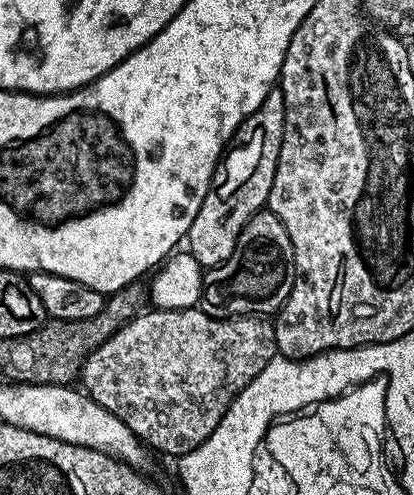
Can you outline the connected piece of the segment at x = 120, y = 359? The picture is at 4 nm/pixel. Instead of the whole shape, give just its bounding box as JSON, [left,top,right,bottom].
[80,307,275,457]

